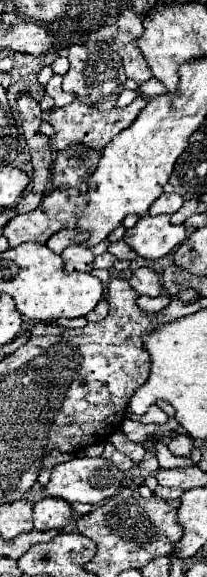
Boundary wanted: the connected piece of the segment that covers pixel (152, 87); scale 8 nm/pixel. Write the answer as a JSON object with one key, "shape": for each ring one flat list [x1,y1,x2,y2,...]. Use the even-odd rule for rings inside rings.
{"shape":[[148,79,146,83,142,83,138,89,136,89,136,93,140,95,140,97,156,97,156,95,160,95,160,93,166,93,166,87,158,81,158,79]]}

